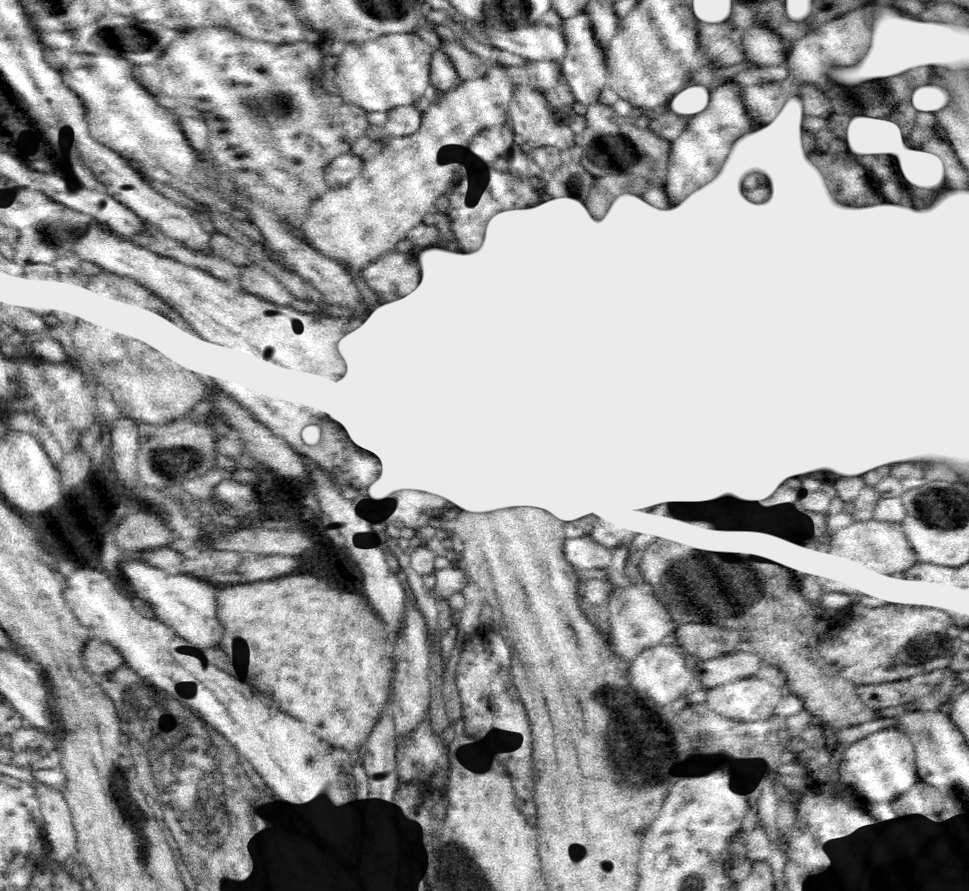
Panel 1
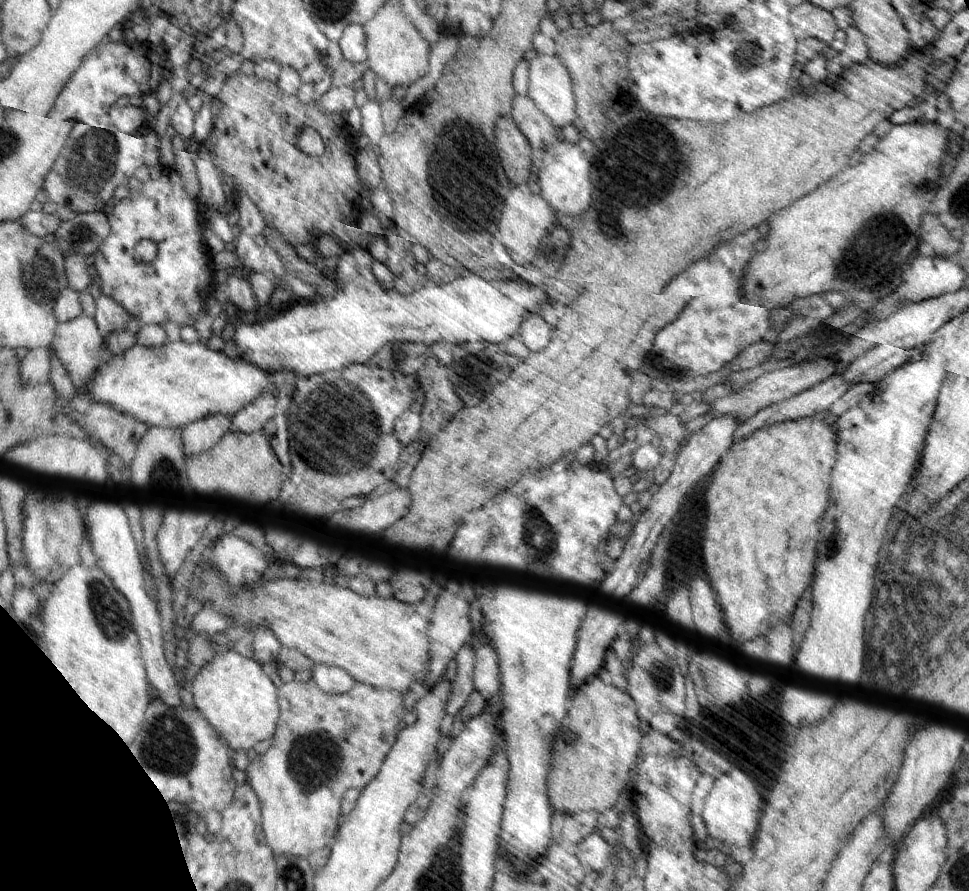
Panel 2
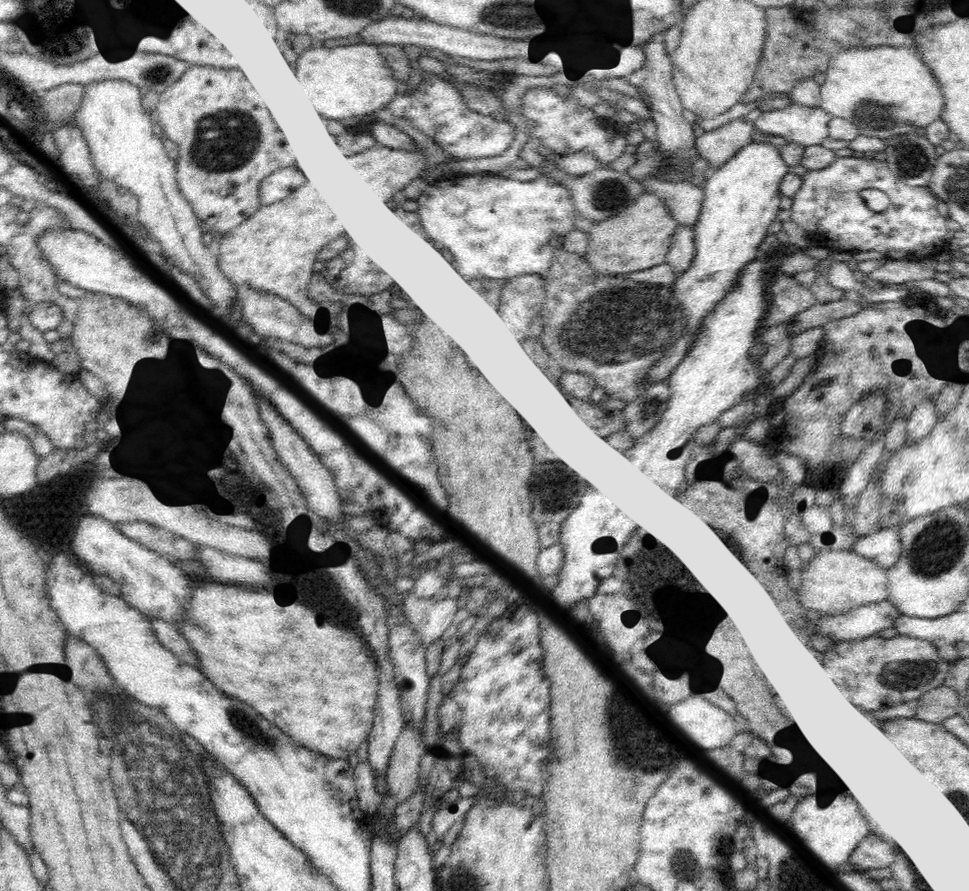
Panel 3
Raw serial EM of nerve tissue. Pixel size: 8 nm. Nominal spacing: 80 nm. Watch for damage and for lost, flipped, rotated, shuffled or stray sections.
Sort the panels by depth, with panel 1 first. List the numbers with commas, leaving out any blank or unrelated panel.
1, 2, 3

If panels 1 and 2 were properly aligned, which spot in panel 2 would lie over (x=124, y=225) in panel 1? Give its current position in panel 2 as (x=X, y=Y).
(x=489, y=796)

